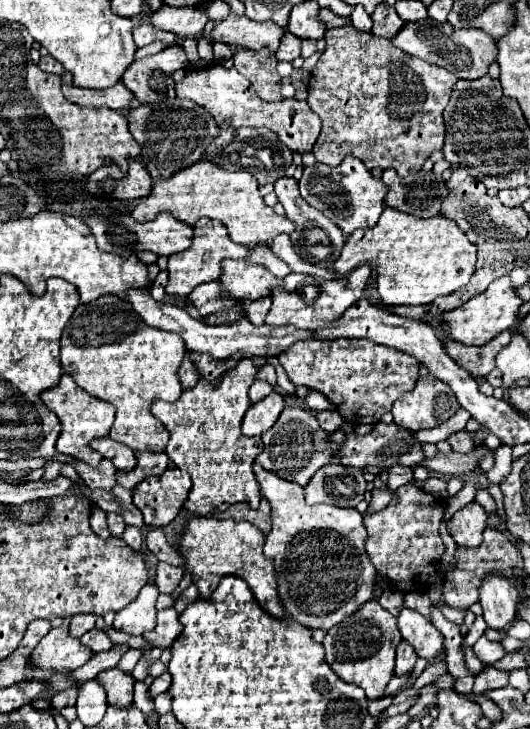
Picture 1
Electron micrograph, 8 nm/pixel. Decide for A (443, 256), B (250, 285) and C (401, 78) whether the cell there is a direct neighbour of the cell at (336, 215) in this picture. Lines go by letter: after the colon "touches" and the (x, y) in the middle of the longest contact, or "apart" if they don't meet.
A: touches (368, 227)
B: apart
C: touches (344, 158)

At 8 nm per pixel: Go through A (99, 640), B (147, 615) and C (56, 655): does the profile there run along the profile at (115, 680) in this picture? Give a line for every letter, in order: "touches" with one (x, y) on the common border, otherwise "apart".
A: apart
B: apart
C: apart

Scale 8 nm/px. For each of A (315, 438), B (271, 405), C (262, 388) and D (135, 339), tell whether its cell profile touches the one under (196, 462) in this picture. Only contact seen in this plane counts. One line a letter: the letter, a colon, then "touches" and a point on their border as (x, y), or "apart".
A: touches (261, 449)
B: touches (240, 425)
C: touches (248, 391)
D: touches (159, 418)

